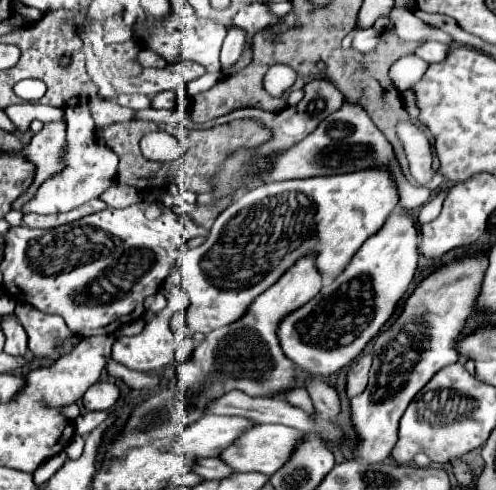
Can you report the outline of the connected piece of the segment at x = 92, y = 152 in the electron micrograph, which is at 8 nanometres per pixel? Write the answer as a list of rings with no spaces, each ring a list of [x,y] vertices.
[[[77,105],[65,109],[65,121],[67,121],[67,149],[65,149],[65,169],[47,179],[37,195],[23,205],[23,213],[59,213],[75,209],[89,199],[99,197],[107,187],[117,183],[117,155],[103,147],[97,139],[97,127],[93,123],[91,111],[87,105]]]

